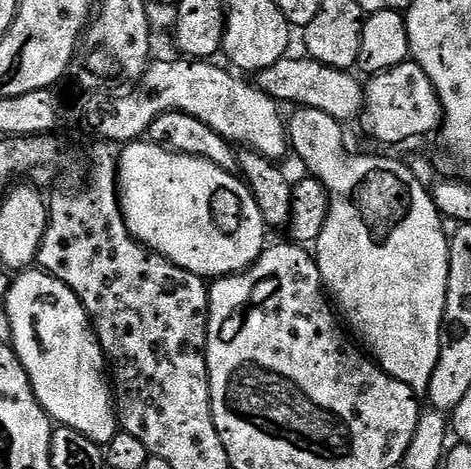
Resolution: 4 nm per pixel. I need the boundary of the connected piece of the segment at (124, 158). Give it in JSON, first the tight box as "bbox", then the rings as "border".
{"bbox":[118,140,268,280],"border":[[[135,140],[123,145],[118,154],[118,188],[122,215],[126,221],[126,227],[130,230],[130,235],[149,250],[154,250],[157,254],[163,254],[172,264],[176,264],[193,274],[198,274],[207,280],[217,280],[226,277],[228,274],[242,273],[260,257],[268,245],[268,239],[266,239],[268,227],[266,221],[260,216],[260,208],[256,204],[249,186],[237,173],[220,168],[203,158],[194,158],[190,154],[175,154],[173,150],[168,150],[164,146],[155,146],[149,140]]]}

